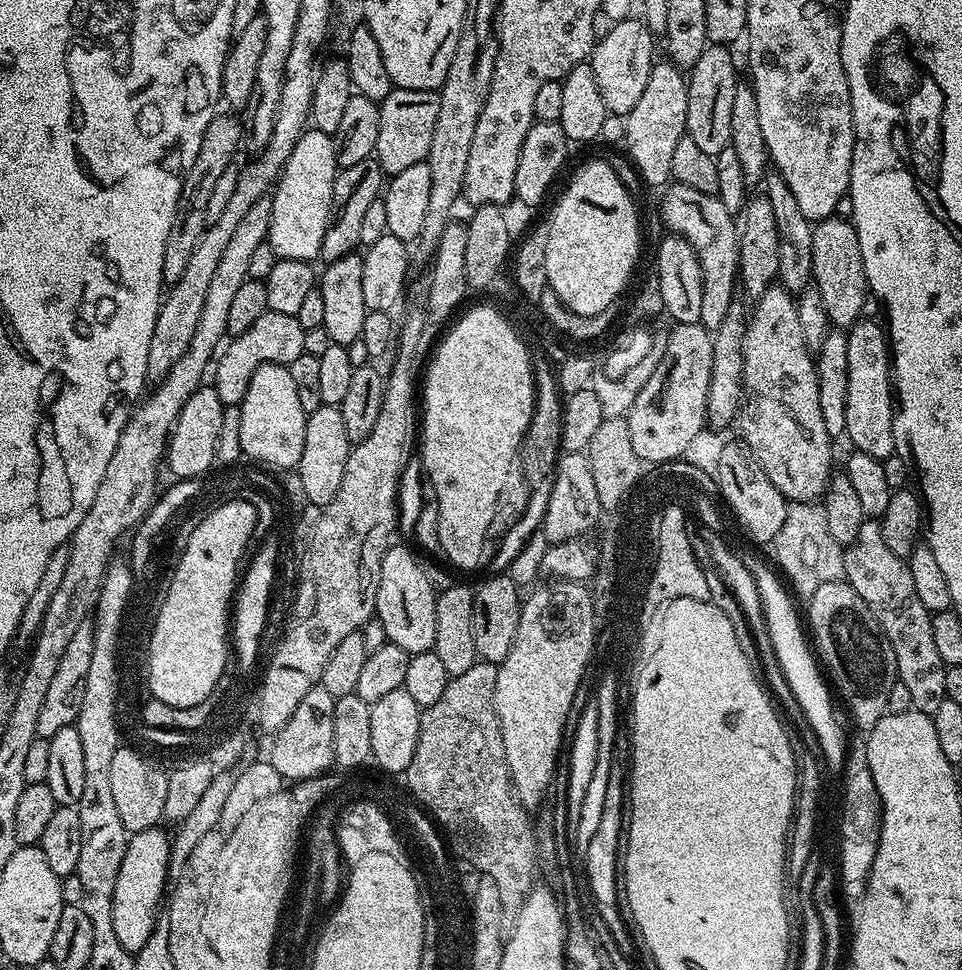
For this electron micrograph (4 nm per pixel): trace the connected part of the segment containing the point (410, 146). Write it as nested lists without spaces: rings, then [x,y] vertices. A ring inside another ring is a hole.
[[[393,87],[385,100],[379,101],[380,125],[374,159],[389,177],[397,176],[406,166],[423,164],[428,159],[434,126],[438,122],[440,98],[435,91]]]

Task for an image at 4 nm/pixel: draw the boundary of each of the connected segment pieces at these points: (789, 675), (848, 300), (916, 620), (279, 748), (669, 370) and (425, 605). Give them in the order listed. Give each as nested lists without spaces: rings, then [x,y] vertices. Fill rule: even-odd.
[[[755,563],[751,565],[751,570],[760,601],[764,607],[766,626],[770,630],[770,642],[774,642],[774,654],[778,654],[782,674],[786,678],[786,682],[790,682],[790,690],[794,690],[794,698],[798,698],[798,706],[802,706],[802,714],[806,718],[806,722],[810,722],[820,743],[820,749],[826,753],[827,767],[829,769],[836,768],[836,770],[843,769],[846,759],[844,732],[840,729],[839,722],[836,721],[836,712],[832,709],[833,693],[830,691],[829,685],[822,675],[821,665],[810,647],[810,640],[806,635],[801,613],[800,616],[796,613],[796,608],[792,605],[791,598],[788,597],[789,589],[786,587],[785,581],[775,571],[772,573],[766,565]],[[823,679],[826,685],[824,685]],[[827,687],[830,693],[828,693]]]
[[[828,216],[813,227],[813,264],[811,279],[821,292],[829,321],[837,329],[847,330],[861,319],[863,303],[870,297],[868,280],[864,276],[862,250],[858,246],[856,226],[851,219]]]
[[[865,519],[862,530],[858,530],[858,538],[844,548],[844,579],[858,594],[858,598],[866,602],[870,614],[874,614],[878,626],[886,634],[894,650],[898,682],[910,690],[912,708],[929,714],[938,710],[938,706],[942,706],[946,699],[946,665],[942,658],[938,658],[938,650],[934,646],[933,613],[922,606],[914,590],[907,559],[893,554],[890,546],[886,546],[879,519]]]
[[[318,683],[303,696],[302,702],[298,702],[286,726],[282,726],[282,730],[271,737],[270,762],[285,781],[310,779],[312,776],[327,773],[333,767],[335,705],[336,697]]]
[[[701,323],[676,324],[673,329],[667,333],[666,350],[654,374],[638,390],[638,398],[634,398],[634,406],[630,406],[626,417],[634,454],[653,466],[679,461],[696,435],[706,428],[708,418],[710,366],[714,360],[712,332]]]
[[[389,546],[382,558],[382,570],[378,578],[375,619],[382,622],[389,644],[402,646],[408,653],[433,651],[434,610],[437,592],[434,591],[422,574],[417,554],[408,548]]]

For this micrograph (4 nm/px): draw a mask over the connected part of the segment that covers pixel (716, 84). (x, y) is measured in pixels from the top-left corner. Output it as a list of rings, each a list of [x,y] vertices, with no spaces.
[[[724,46],[705,47],[698,62],[691,65],[690,75],[687,77],[686,134],[694,138],[694,143],[711,156],[716,156],[732,142],[730,113],[734,107],[738,77],[736,77],[736,64],[728,52],[731,51]]]

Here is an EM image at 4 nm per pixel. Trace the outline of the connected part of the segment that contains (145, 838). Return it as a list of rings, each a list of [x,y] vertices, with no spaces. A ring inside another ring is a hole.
[[[157,826],[129,835],[126,854],[122,858],[122,870],[118,870],[118,882],[114,886],[114,934],[118,934],[118,942],[122,942],[122,946],[126,946],[126,950],[133,954],[146,946],[146,938],[150,938],[156,929],[156,911],[159,908],[161,911],[166,896],[164,883],[167,885],[170,880],[168,859],[172,841],[169,833],[164,833],[162,829]]]

